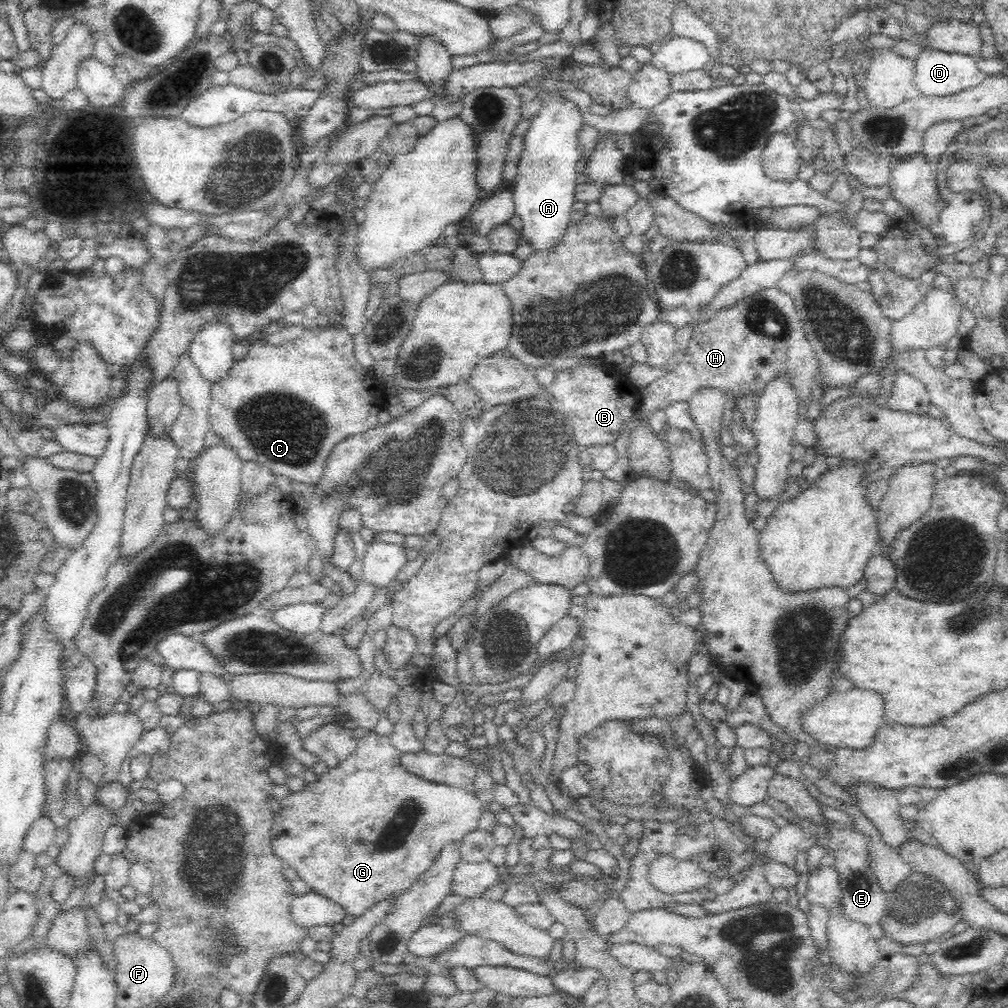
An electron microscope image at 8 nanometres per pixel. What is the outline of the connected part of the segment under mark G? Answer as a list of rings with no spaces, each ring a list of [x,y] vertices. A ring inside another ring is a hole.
[[[362,726],[353,729],[354,738],[357,738],[357,745],[352,754],[346,757],[338,766],[334,768],[319,767],[315,770],[316,780],[310,784],[305,784],[300,790],[286,793],[280,800],[280,806],[275,808],[271,826],[271,847],[273,853],[287,867],[294,868],[299,878],[304,880],[311,891],[329,898],[332,902],[342,905],[346,913],[354,918],[362,916],[367,910],[370,910],[378,902],[388,900],[388,898],[400,897],[406,890],[416,882],[422,874],[434,865],[437,858],[441,856],[442,850],[451,847],[454,842],[459,842],[466,834],[478,829],[482,810],[487,805],[480,801],[473,790],[466,787],[452,786],[450,783],[431,782],[429,779],[419,778],[416,774],[411,774],[405,770],[400,762],[400,751],[394,748],[390,742],[390,736],[380,736],[373,731],[367,731]]]

